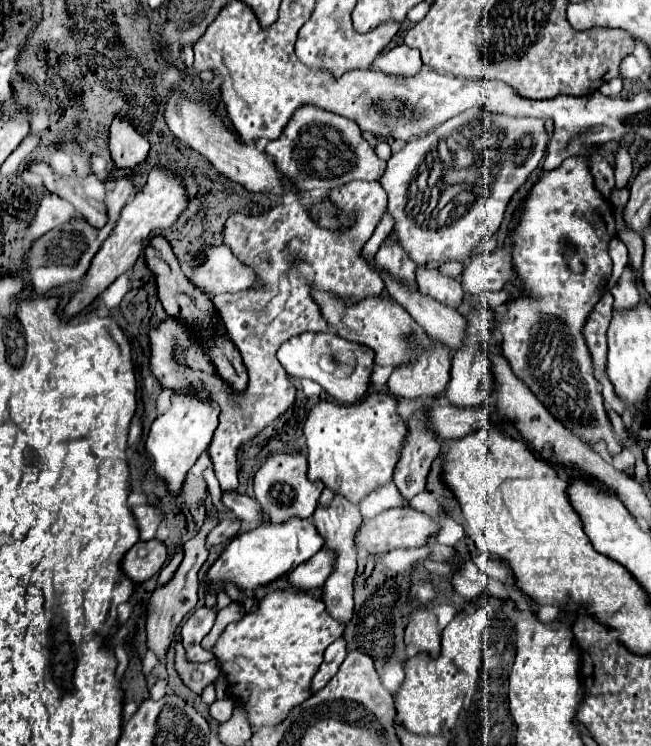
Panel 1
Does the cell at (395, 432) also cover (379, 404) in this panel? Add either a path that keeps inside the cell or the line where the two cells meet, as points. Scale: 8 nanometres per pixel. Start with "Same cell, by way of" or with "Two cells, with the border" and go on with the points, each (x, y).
Same cell, by way of (383, 419)

